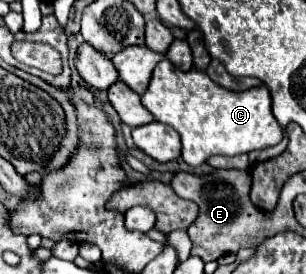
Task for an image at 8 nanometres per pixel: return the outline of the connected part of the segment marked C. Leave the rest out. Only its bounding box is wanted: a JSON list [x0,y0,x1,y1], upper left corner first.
[142,59,282,167]

